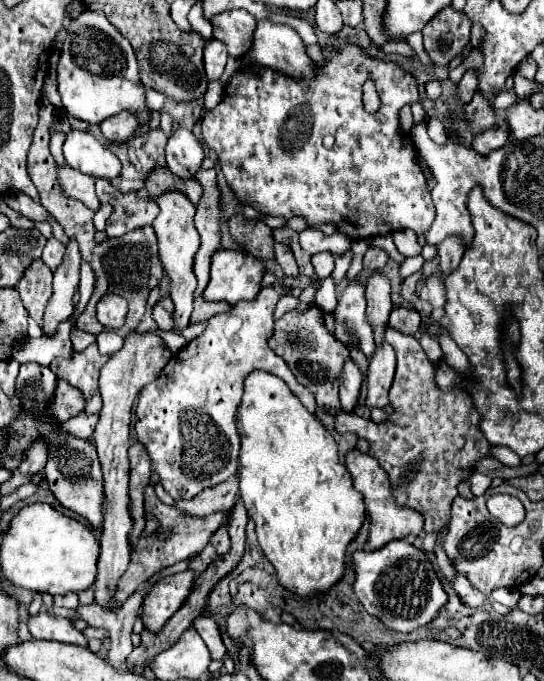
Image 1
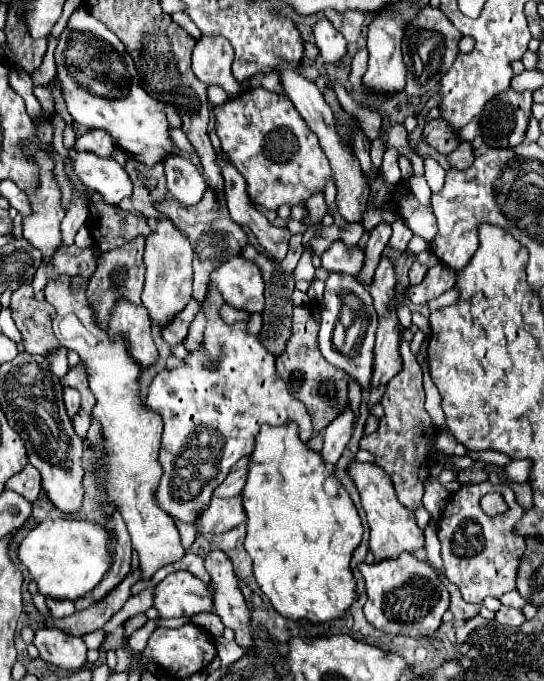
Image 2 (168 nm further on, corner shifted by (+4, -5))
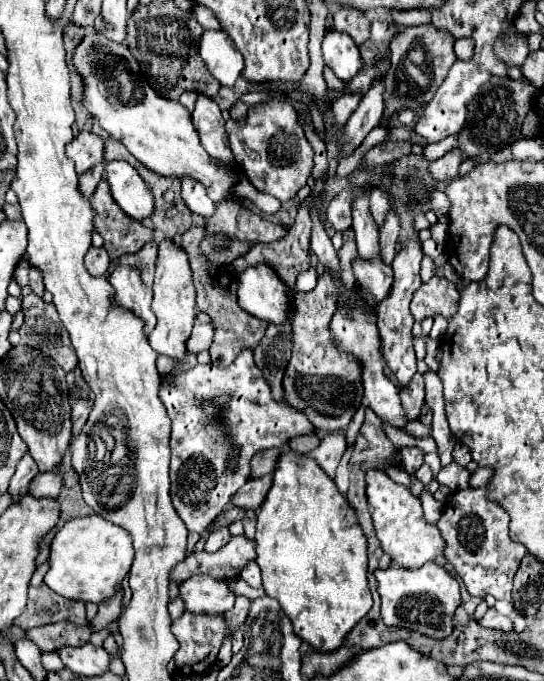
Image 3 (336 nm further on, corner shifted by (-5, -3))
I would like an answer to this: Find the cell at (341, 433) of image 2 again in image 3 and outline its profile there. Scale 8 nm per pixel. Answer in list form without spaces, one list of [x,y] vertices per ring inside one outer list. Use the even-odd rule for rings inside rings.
[[[333,432],[333,434],[327,434],[321,440],[321,444],[315,450],[311,450],[309,454],[305,454],[305,456],[313,458],[321,466],[321,470],[325,470],[325,474],[329,478],[333,478],[335,468],[337,468],[341,456],[345,454],[345,448],[347,448],[345,446],[345,434],[343,432]]]

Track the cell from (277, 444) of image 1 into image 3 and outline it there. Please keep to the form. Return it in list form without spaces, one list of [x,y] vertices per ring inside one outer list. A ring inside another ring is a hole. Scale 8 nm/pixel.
[[[287,452],[281,454],[279,462],[277,462],[277,470],[275,470],[275,478],[273,478],[273,486],[261,506],[261,512],[257,516],[257,564],[261,568],[261,578],[263,578],[263,588],[265,592],[275,598],[281,604],[281,610],[285,612],[285,616],[291,620],[295,634],[311,644],[315,650],[325,650],[331,652],[335,648],[339,648],[343,644],[343,638],[351,632],[351,628],[369,612],[369,608],[373,606],[371,602],[371,592],[369,592],[369,584],[367,584],[367,542],[365,536],[361,534],[361,526],[357,526],[357,518],[355,518],[355,510],[351,510],[351,506],[347,504],[347,500],[339,494],[335,482],[331,478],[327,478],[327,474],[317,466],[317,462],[309,460],[309,458],[301,458],[301,454],[297,452]]]

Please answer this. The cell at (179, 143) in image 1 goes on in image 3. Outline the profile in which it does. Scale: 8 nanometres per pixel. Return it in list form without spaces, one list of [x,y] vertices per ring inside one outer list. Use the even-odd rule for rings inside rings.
[[[183,178],[181,180],[183,184],[183,200],[187,204],[187,208],[193,212],[193,214],[199,214],[203,218],[211,218],[213,212],[215,212],[215,204],[209,202],[209,196],[205,194],[205,188],[197,182],[193,182],[191,178]]]

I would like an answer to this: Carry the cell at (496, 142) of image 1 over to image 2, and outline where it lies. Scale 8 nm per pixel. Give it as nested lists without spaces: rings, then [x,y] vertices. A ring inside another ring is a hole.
[[[462,142],[452,154],[448,154],[448,158],[450,158],[450,164],[454,168],[460,168],[460,170],[468,168],[468,164],[472,164],[474,158],[476,158],[474,148],[472,148],[472,142]]]

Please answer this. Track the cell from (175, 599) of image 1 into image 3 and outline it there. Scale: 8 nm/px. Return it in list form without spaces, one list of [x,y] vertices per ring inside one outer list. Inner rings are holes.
[[[203,574],[181,582],[179,594],[185,600],[185,608],[193,614],[223,614],[231,610],[235,602],[235,594],[225,580]]]

